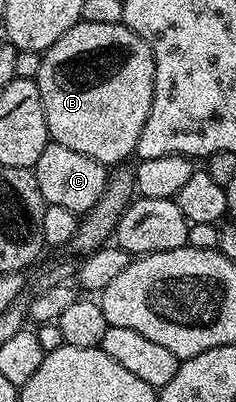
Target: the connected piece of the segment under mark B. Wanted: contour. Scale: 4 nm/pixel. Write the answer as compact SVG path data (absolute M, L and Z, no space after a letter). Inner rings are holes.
M86 22L75 23L75 25L66 33L62 33L62 37L58 37L58 41L54 41L54 45L50 45L50 49L43 52L40 56L40 68L36 74L36 84L42 93L42 109L46 113L46 125L48 126L49 140L58 145L66 145L66 149L74 149L74 153L86 153L86 157L94 157L94 161L105 165L120 165L127 155L131 156L135 152L138 145L138 137L142 133L142 125L146 125L146 117L152 108L152 94L154 93L154 57L150 53L150 49L146 45L146 41L142 41L142 37L138 37L129 27L125 27L123 23L115 23L114 25L90 25Z

